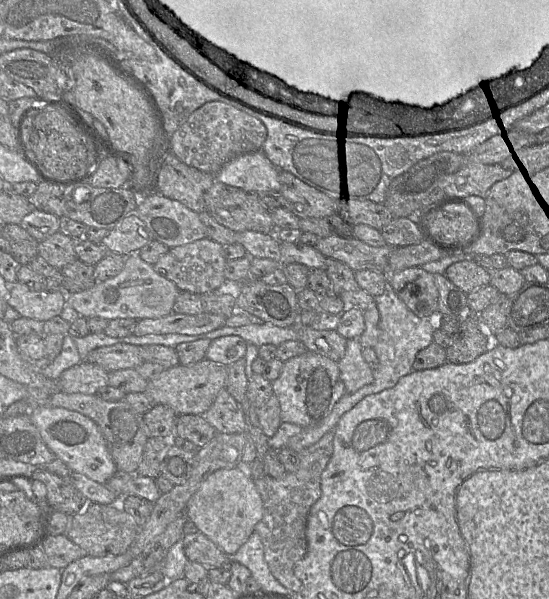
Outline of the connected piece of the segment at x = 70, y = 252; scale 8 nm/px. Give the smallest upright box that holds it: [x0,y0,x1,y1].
[38,232,77,270]

